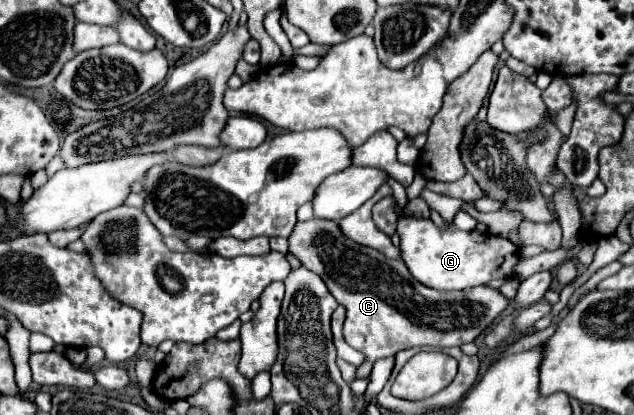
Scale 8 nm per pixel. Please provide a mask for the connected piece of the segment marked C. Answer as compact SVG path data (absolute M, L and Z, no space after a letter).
M313 218L297 222L289 236L289 252L297 256L305 268L317 272L333 298L345 306L345 342L365 354L365 362L357 368L357 378L369 376L373 360L395 356L399 350L413 346L449 348L473 342L509 304L499 290L489 286L475 286L459 292L427 288L413 280L401 260L389 260L373 248L355 244L345 238L339 224L331 220Z

